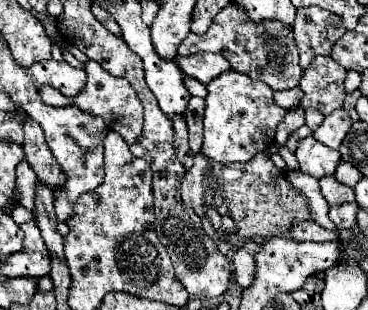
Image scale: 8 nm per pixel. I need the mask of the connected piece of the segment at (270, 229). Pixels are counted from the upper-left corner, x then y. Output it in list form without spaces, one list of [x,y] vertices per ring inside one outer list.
[[[266,152],[242,166],[222,166],[196,154],[194,166],[186,172],[180,192],[182,202],[202,218],[204,232],[216,242],[224,256],[230,256],[240,244],[250,240],[282,236],[294,220],[310,220],[306,200],[286,182],[286,174],[274,166]]]

